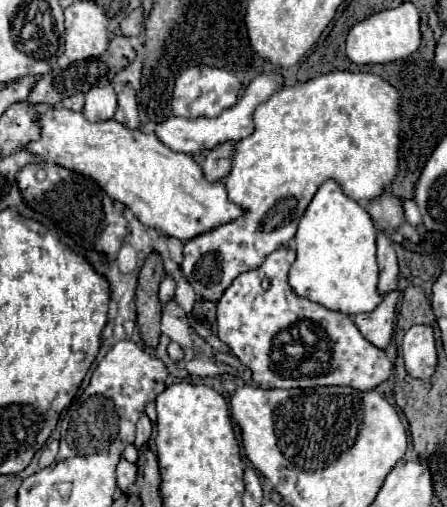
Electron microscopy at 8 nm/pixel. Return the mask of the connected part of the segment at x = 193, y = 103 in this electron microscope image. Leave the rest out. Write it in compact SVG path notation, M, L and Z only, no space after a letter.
M206 65L188 67L188 69L184 69L184 73L180 73L180 77L176 77L172 103L170 103L172 115L174 117L188 117L188 119L216 117L224 109L232 107L238 101L242 89L244 89L242 81L232 71L218 69L218 67L206 67Z

